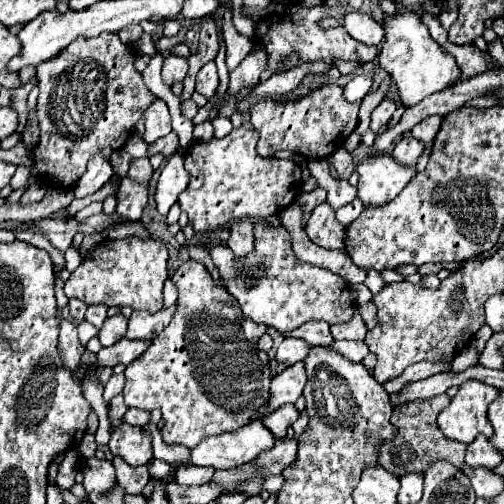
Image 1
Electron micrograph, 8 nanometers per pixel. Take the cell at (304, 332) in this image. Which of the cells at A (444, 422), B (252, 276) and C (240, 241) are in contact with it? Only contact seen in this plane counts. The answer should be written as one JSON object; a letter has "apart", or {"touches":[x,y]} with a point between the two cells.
{"A":"apart","B":{"touches":[306,322]},"C":"apart"}

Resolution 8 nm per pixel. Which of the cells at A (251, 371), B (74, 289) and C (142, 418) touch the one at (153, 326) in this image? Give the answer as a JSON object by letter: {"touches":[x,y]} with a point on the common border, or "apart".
{"A":{"touches":[168,324]},"B":{"touches":[148,310]},"C":"apart"}

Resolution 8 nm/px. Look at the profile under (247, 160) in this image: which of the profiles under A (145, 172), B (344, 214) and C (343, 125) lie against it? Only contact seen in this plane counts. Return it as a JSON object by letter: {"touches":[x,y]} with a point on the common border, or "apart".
{"A":"apart","B":"apart","C":{"touches":[256,144]}}

